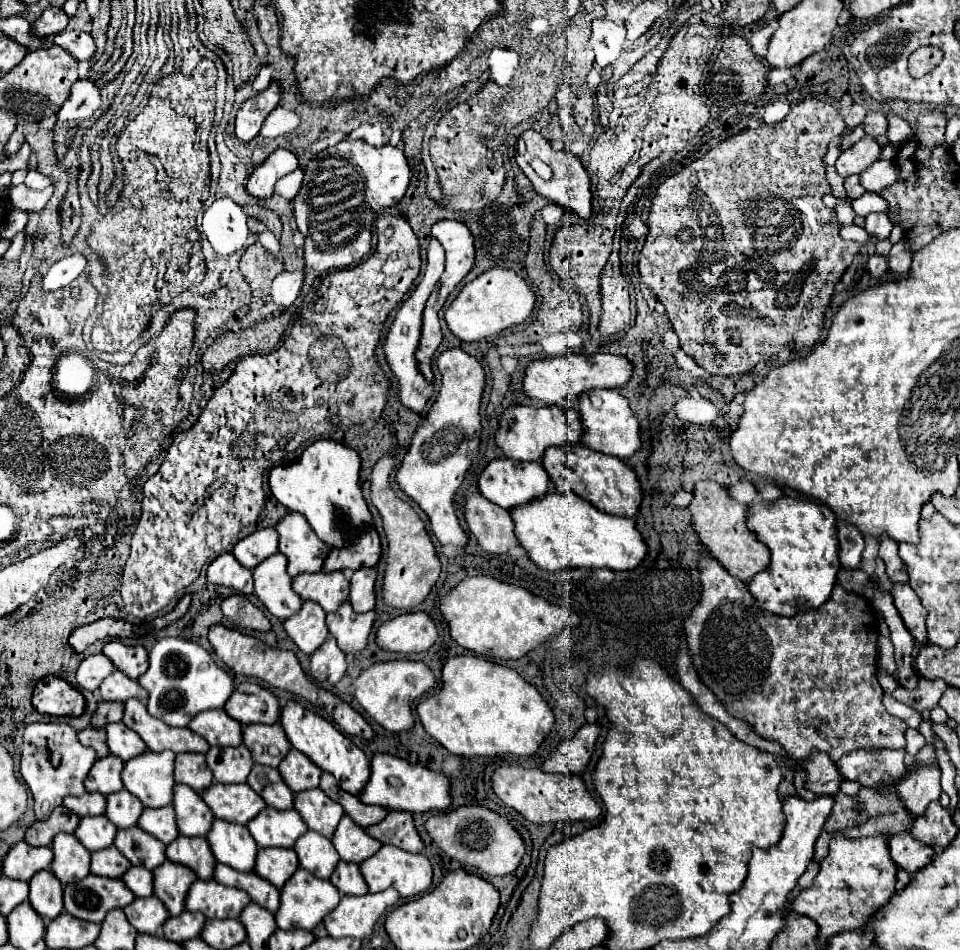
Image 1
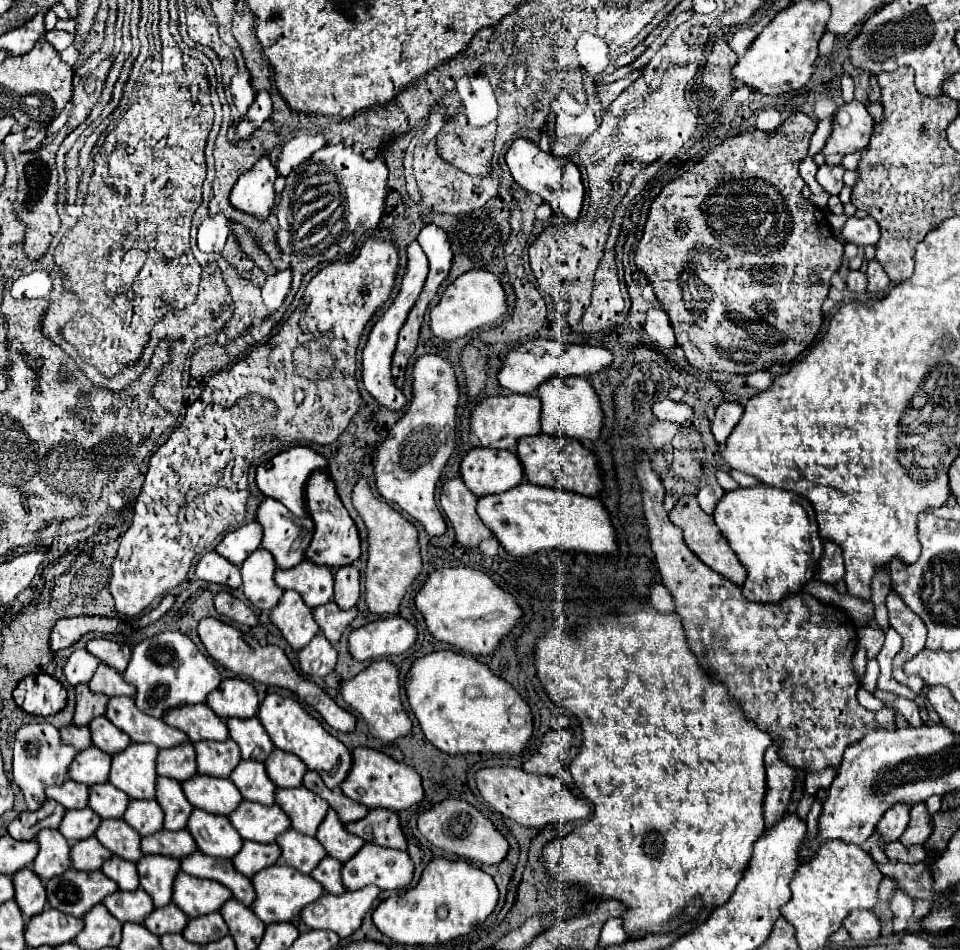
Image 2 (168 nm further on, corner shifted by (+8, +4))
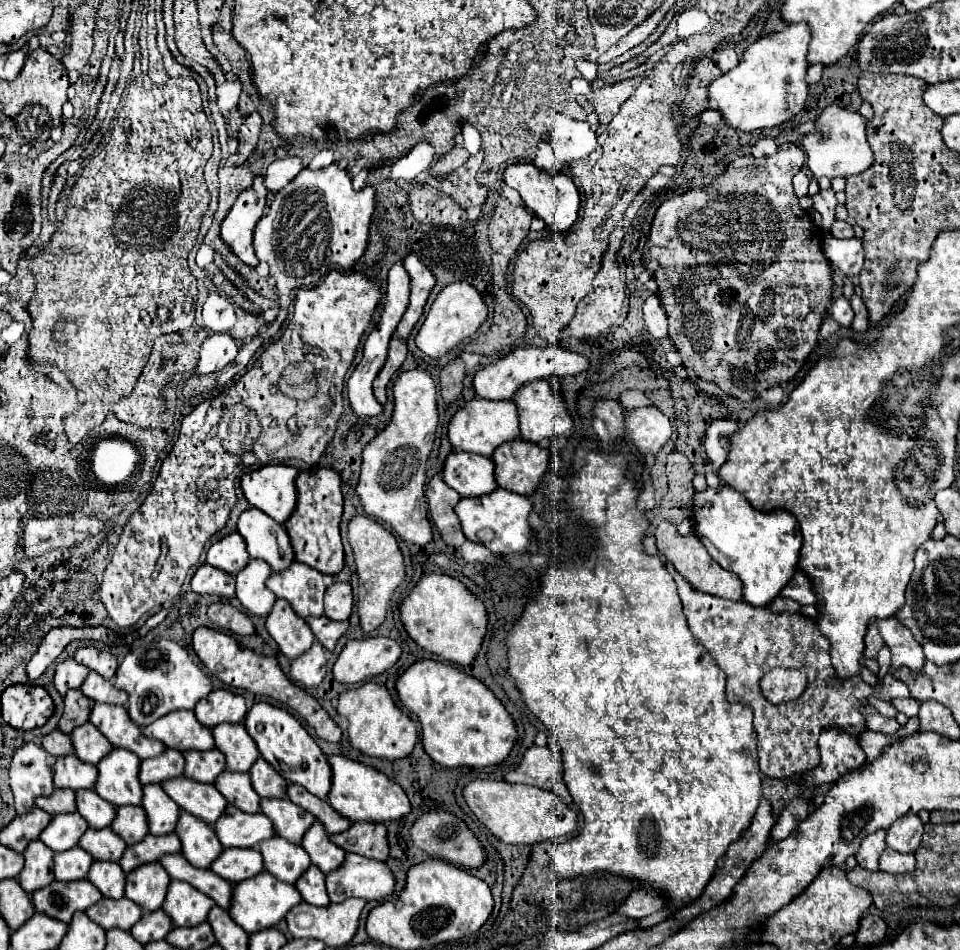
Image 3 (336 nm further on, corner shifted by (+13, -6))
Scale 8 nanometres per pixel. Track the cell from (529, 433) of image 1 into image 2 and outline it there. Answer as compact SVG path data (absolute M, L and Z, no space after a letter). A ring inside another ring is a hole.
M507 394L507 396L489 396L483 398L473 410L469 418L471 434L479 438L479 442L487 448L503 448L515 450L515 442L523 436L539 434L539 400L537 396L525 394Z

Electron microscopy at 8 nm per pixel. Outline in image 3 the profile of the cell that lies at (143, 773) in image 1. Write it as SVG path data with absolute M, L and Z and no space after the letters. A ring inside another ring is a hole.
M114 748L98 764L96 792L112 802L114 806L140 806L142 804L142 784L138 780L140 762L134 752Z

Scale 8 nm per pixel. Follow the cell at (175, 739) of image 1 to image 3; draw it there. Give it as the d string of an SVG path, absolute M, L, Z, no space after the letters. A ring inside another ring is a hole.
M94 704L90 722L112 742L114 748L130 750L142 760L154 758L166 750L166 744L142 736L142 730L130 720L130 716L126 716L124 706Z

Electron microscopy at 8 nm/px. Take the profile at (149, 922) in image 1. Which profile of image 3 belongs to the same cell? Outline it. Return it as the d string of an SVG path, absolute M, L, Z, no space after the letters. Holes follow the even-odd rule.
M102 898L98 904L90 906L86 914L104 930L110 930L110 928L130 930L142 918L140 906L128 898L120 898L120 900Z

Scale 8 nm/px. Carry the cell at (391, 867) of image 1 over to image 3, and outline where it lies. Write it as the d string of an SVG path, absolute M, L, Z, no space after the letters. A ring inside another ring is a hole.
M346 854L344 864L326 876L330 902L344 902L348 898L382 900L394 894L396 878L384 862L364 856Z

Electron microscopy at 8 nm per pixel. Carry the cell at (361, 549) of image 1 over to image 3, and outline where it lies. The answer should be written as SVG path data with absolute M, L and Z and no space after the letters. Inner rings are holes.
M320 468L314 472L300 472L298 480L296 480L296 490L298 490L298 502L296 508L292 512L292 516L288 518L288 522L284 524L290 540L292 540L292 548L294 548L294 556L298 562L308 564L310 568L316 568L322 574L338 574L344 568L344 548L340 542L340 518L342 518L342 492L340 492L340 476L330 470L330 468Z

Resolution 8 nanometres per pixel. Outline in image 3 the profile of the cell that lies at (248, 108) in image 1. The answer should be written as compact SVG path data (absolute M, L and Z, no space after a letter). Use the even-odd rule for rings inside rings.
M252 112L250 116L244 118L244 124L238 130L238 142L240 142L240 146L238 146L238 164L242 164L252 154L252 150L256 148L260 126L262 126L262 118L260 118L258 112Z

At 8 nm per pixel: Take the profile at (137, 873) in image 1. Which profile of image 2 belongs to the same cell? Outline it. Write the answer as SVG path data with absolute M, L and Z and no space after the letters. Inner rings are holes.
M111 856L109 860L105 860L101 872L111 878L119 890L135 890L139 886L139 876L135 870L135 864L129 860L123 860L119 856Z

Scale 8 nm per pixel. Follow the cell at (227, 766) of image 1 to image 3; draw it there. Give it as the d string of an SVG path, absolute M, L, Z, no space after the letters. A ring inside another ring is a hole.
M212 748L208 752L198 752L198 750L186 750L186 768L184 776L196 782L206 782L212 784L226 768L226 758L218 748Z

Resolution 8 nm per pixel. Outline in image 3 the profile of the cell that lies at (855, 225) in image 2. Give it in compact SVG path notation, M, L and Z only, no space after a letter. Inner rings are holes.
M830 234L824 236L822 250L826 258L832 262L832 266L840 268L846 276L858 276L864 262L864 248L860 238L850 240L838 240Z

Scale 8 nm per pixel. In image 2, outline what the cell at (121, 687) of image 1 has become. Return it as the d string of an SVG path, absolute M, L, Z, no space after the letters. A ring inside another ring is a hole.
M99 664L93 678L89 680L89 688L93 692L107 694L107 696L133 696L135 694L135 686L125 682L123 676L107 664Z

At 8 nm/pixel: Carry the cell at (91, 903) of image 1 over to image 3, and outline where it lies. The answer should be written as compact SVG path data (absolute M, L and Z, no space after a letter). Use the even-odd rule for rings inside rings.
M88 880L52 882L32 894L32 904L38 912L70 924L74 912L86 912L102 900L102 894Z

